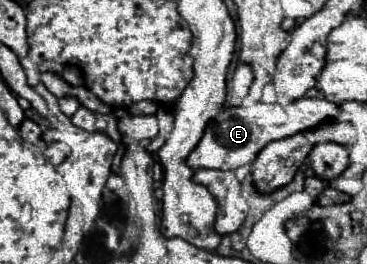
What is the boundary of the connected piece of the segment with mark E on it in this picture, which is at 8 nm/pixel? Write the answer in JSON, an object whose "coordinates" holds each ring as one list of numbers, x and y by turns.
{"coordinates":[[296,98,288,106,280,106,278,102,274,104,264,104,264,102,252,102,252,104,242,104,242,106,226,106,206,124,204,136,200,144,192,150,188,156,188,164,198,170,198,168,216,168,216,170,236,170,238,166,252,164,258,156,258,152,272,140,280,140,286,136,292,136,300,130,312,128,320,124,322,120,336,118,340,112,338,104,332,104,324,98]]}

